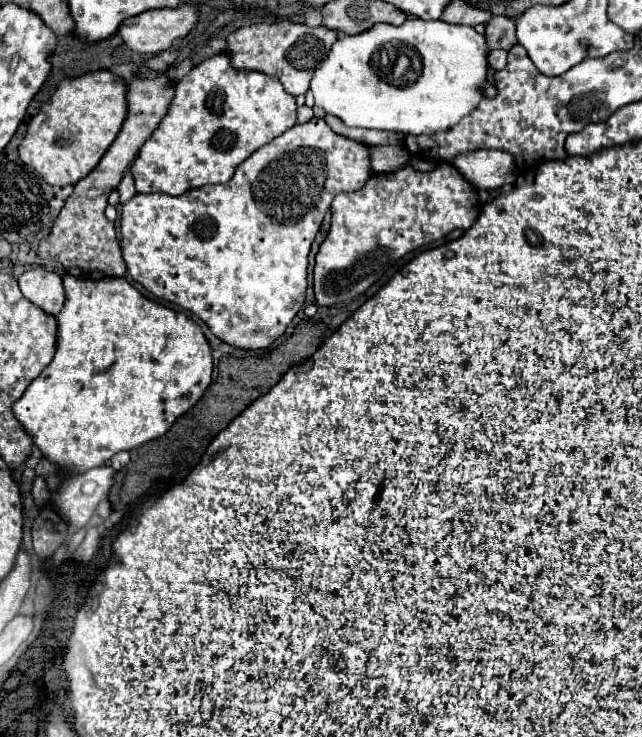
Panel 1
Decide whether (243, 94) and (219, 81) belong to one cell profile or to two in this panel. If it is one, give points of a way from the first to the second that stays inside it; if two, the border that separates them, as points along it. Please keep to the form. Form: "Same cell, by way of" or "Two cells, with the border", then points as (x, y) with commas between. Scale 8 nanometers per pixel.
Same cell, by way of (233, 81)

